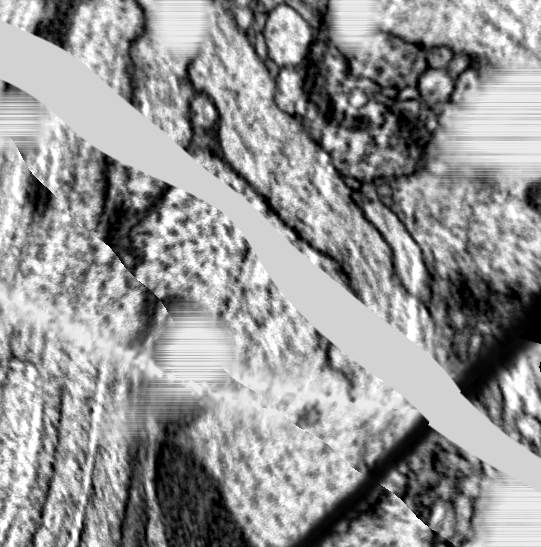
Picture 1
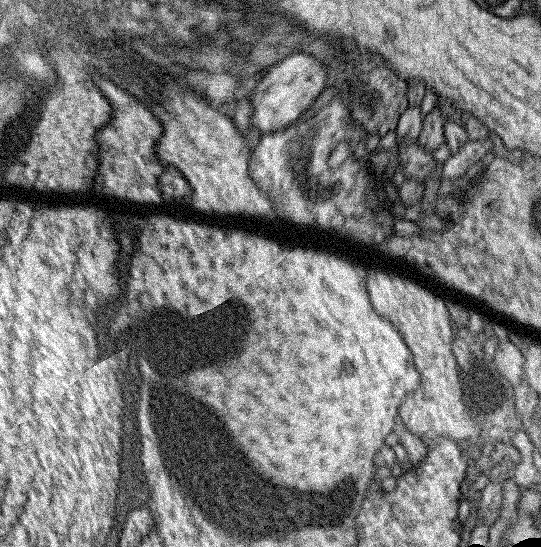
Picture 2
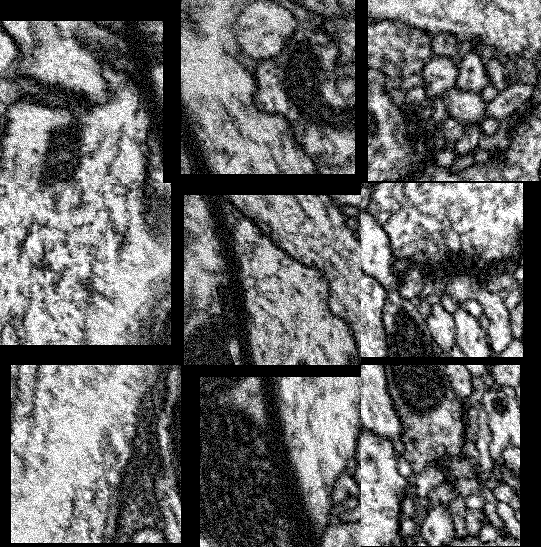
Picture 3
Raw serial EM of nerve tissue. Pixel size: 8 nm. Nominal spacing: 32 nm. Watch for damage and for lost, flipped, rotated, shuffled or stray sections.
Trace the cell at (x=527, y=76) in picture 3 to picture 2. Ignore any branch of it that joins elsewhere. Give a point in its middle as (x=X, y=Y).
(x=476, y=130)

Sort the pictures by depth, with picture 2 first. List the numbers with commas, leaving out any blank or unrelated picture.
2, 1, 3

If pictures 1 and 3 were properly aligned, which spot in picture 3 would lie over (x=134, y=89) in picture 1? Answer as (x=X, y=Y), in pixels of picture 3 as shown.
(x=152, y=173)

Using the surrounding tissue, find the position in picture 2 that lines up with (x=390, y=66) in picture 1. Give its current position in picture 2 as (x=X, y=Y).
(x=383, y=106)

